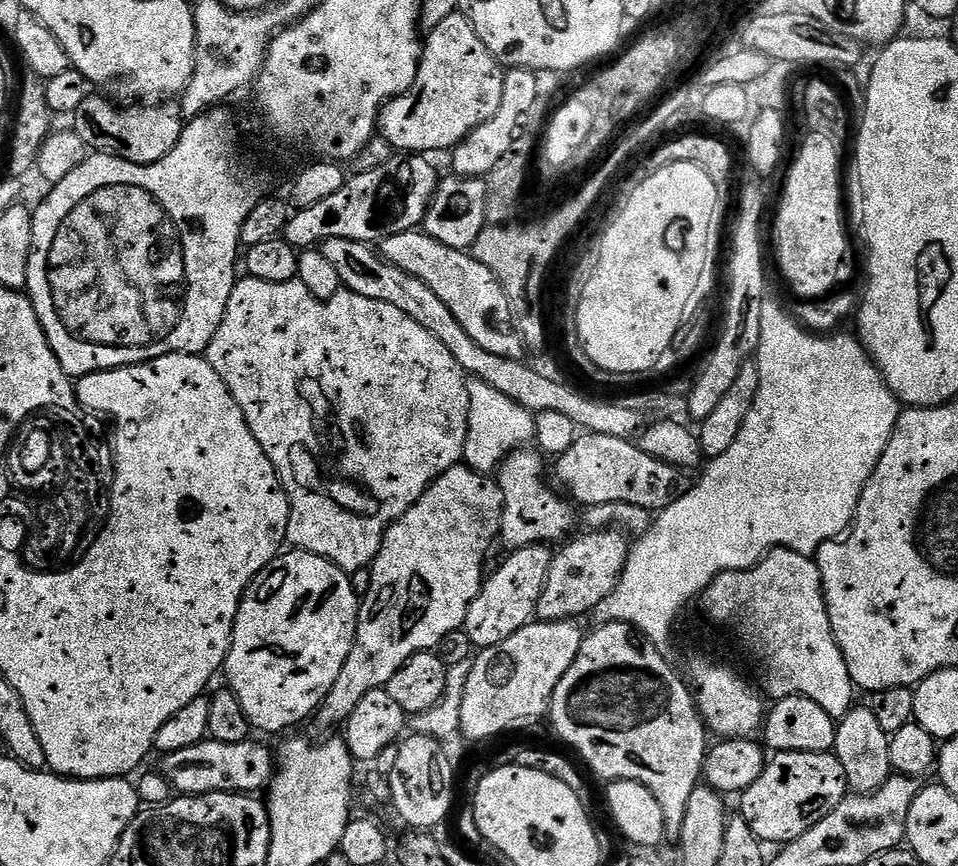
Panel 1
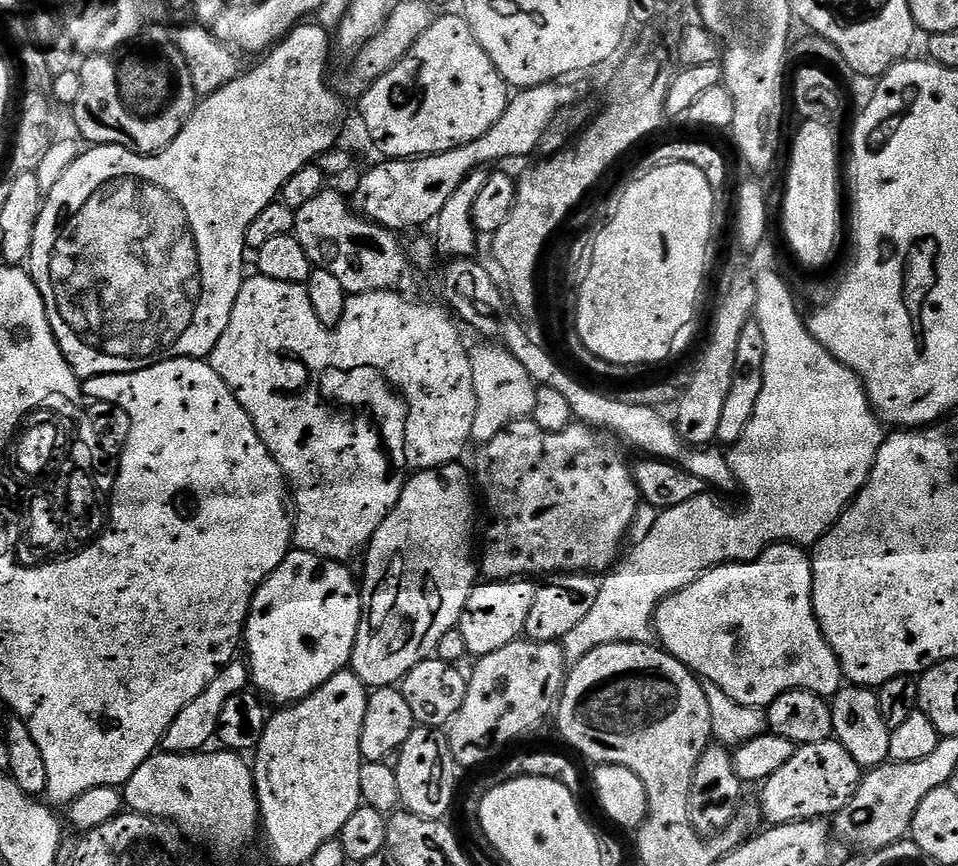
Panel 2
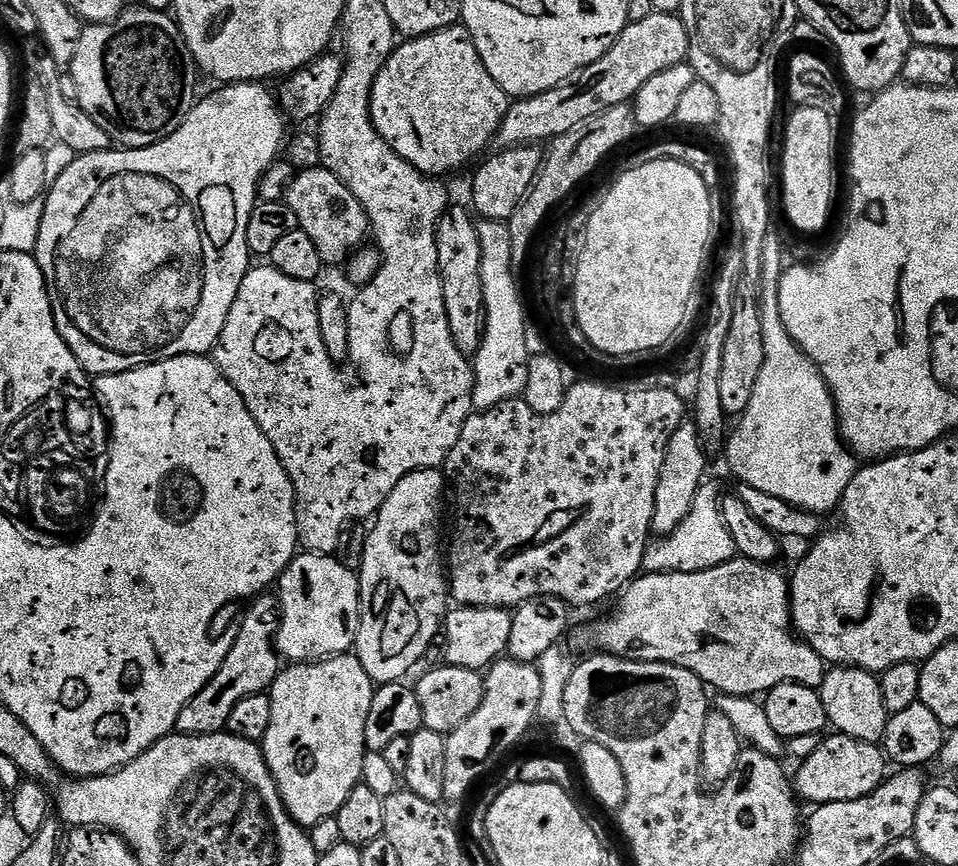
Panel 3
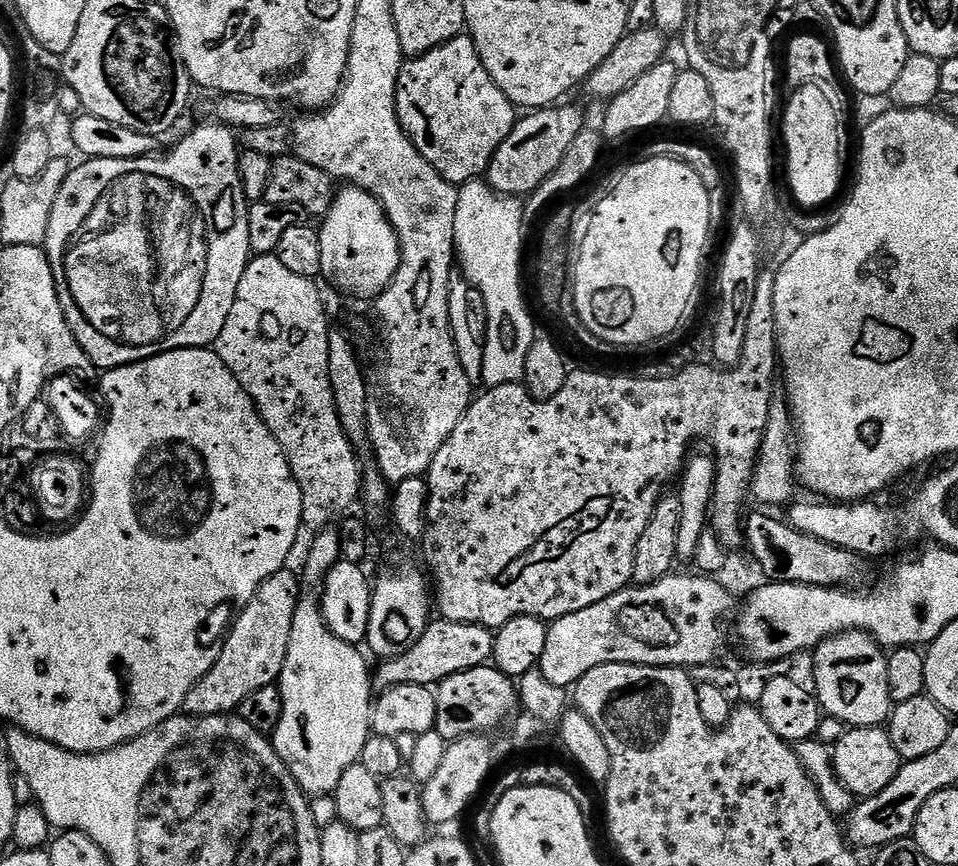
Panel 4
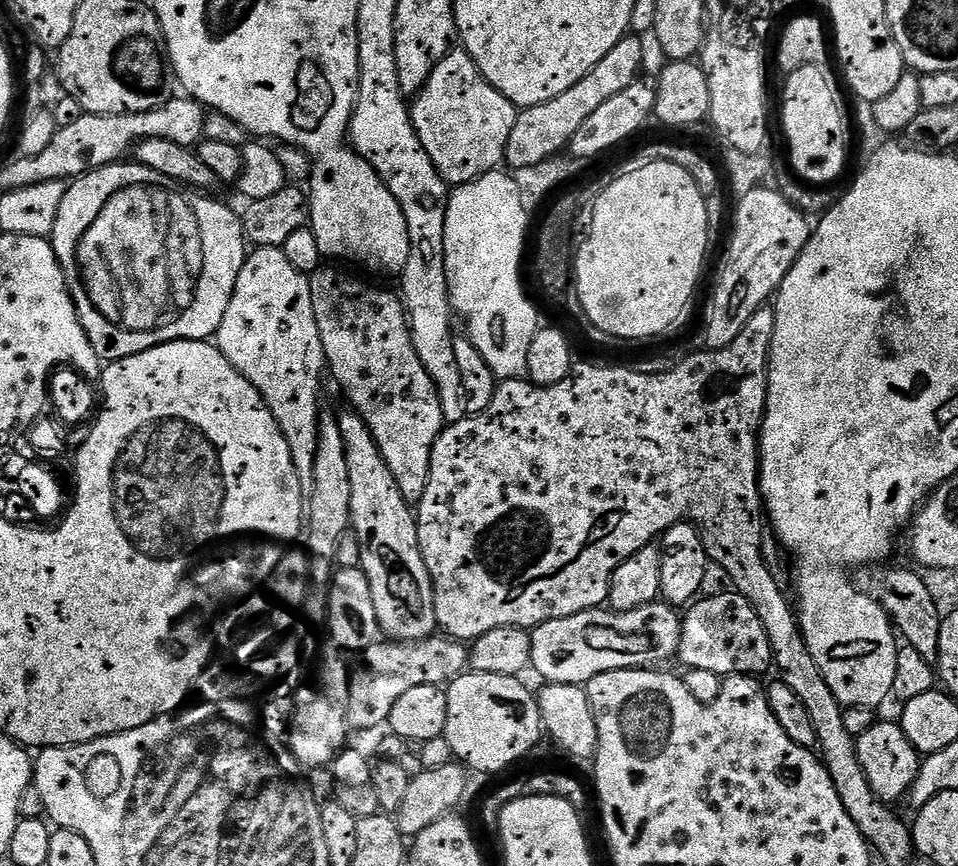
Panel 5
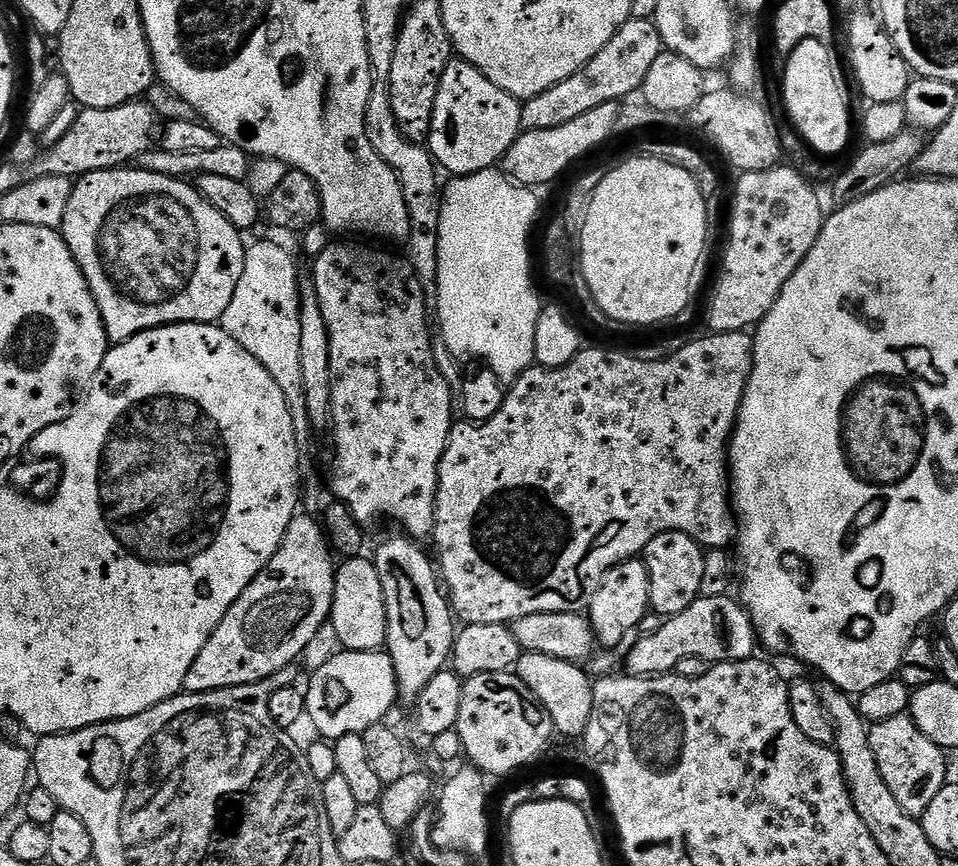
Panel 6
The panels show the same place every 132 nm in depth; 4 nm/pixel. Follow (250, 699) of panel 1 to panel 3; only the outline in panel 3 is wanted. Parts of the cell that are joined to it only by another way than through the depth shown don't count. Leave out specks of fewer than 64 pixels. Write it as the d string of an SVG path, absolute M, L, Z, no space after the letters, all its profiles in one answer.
M304 552L291 560L278 581L280 629L276 631L276 650L288 662L315 662L351 653L360 629L360 577L336 560L335 555L318 556Z

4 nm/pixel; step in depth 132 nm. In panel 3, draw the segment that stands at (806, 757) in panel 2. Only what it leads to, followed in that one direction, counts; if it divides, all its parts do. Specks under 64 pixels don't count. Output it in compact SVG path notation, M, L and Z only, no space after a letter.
M828 734L825 735L822 746L818 746L817 752L799 761L798 768L796 776L794 772L797 797L804 802L809 800L809 805L819 806L866 798L884 783L890 764L879 743L871 744L849 736Z

